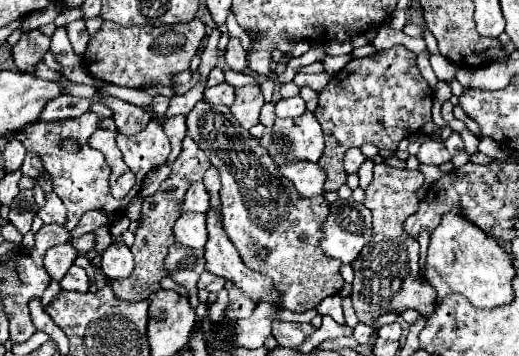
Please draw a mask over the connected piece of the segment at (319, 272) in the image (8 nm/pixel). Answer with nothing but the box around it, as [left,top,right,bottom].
[186,99,344,313]

